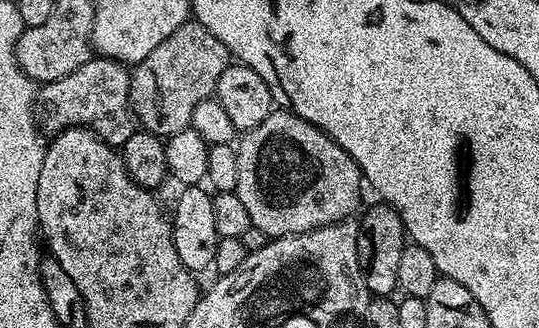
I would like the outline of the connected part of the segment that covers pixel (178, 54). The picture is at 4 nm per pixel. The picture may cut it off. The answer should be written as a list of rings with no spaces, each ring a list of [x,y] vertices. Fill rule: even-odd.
[[[195,20],[177,26],[163,44],[151,48],[151,53],[143,56],[143,60],[132,67],[129,76],[129,100],[133,104],[133,112],[142,130],[150,130],[158,134],[162,140],[175,132],[190,129],[193,124],[195,104],[199,100],[214,97],[219,76],[231,65],[229,49],[203,24]]]

